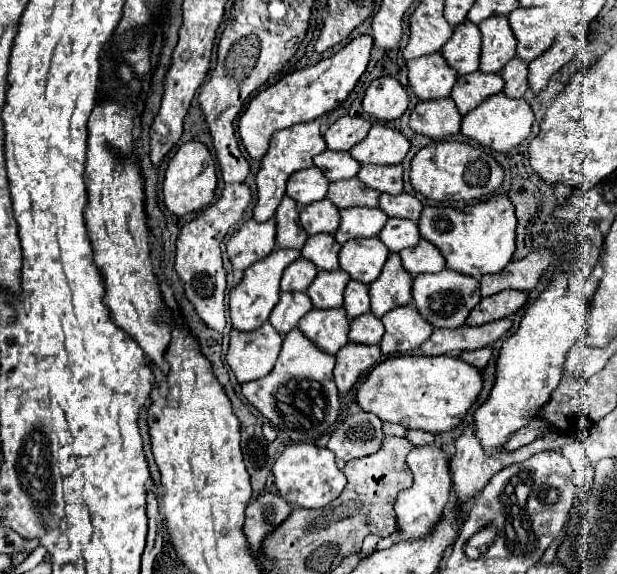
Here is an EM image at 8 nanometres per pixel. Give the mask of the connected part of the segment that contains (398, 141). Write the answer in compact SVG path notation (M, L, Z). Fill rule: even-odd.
M373 124L369 134L349 152L361 164L401 164L409 148L411 144L401 132L383 124Z

